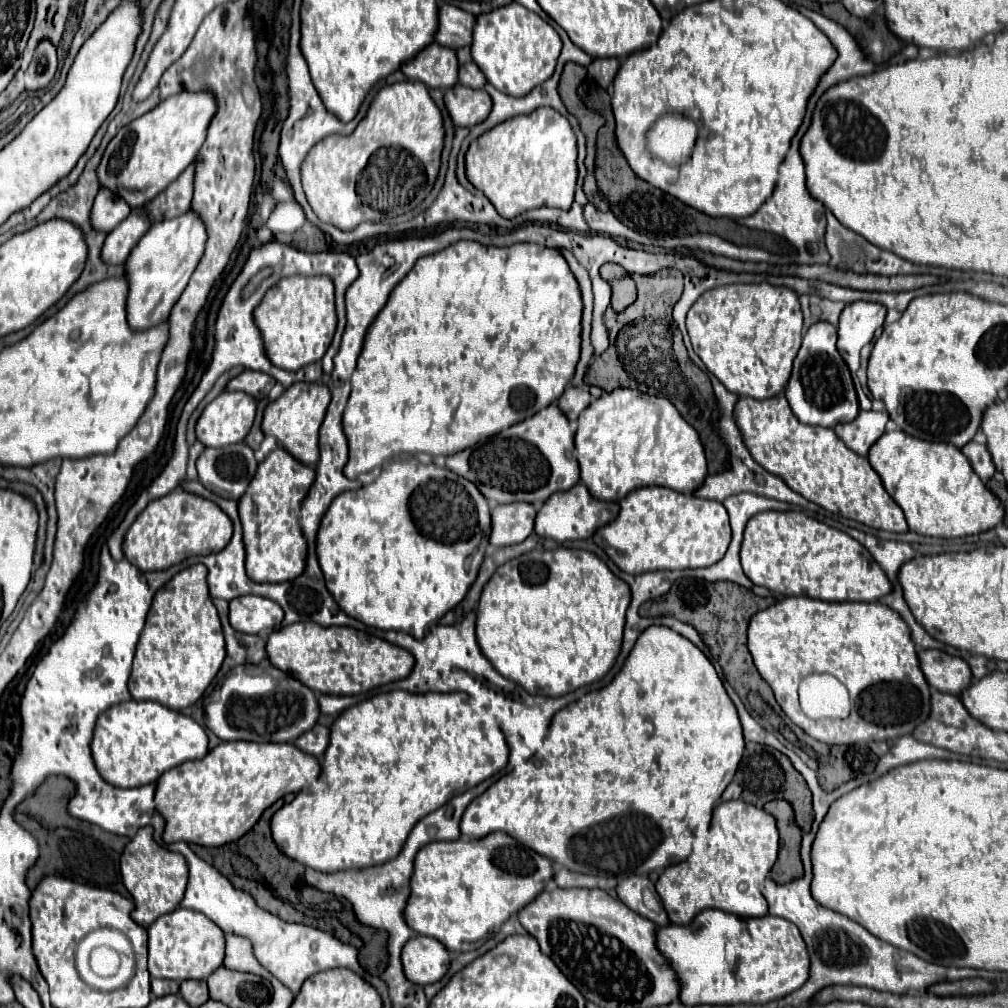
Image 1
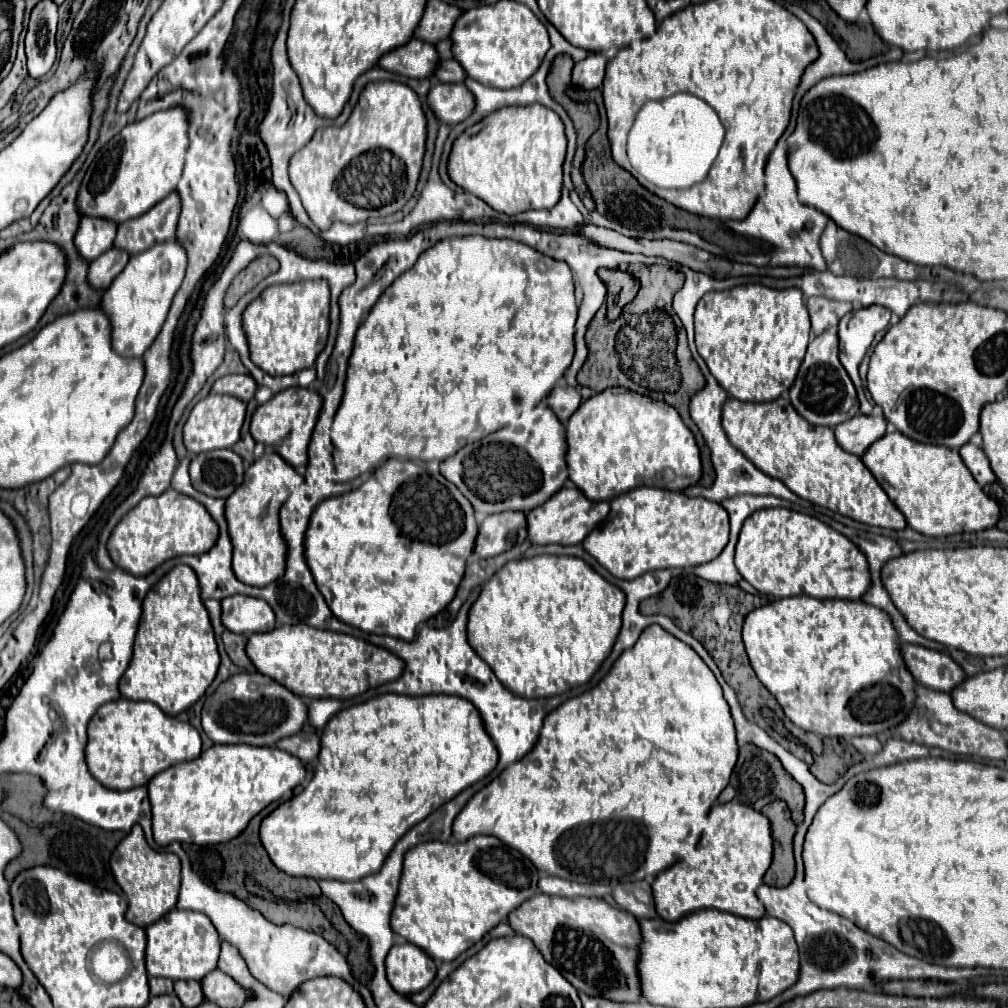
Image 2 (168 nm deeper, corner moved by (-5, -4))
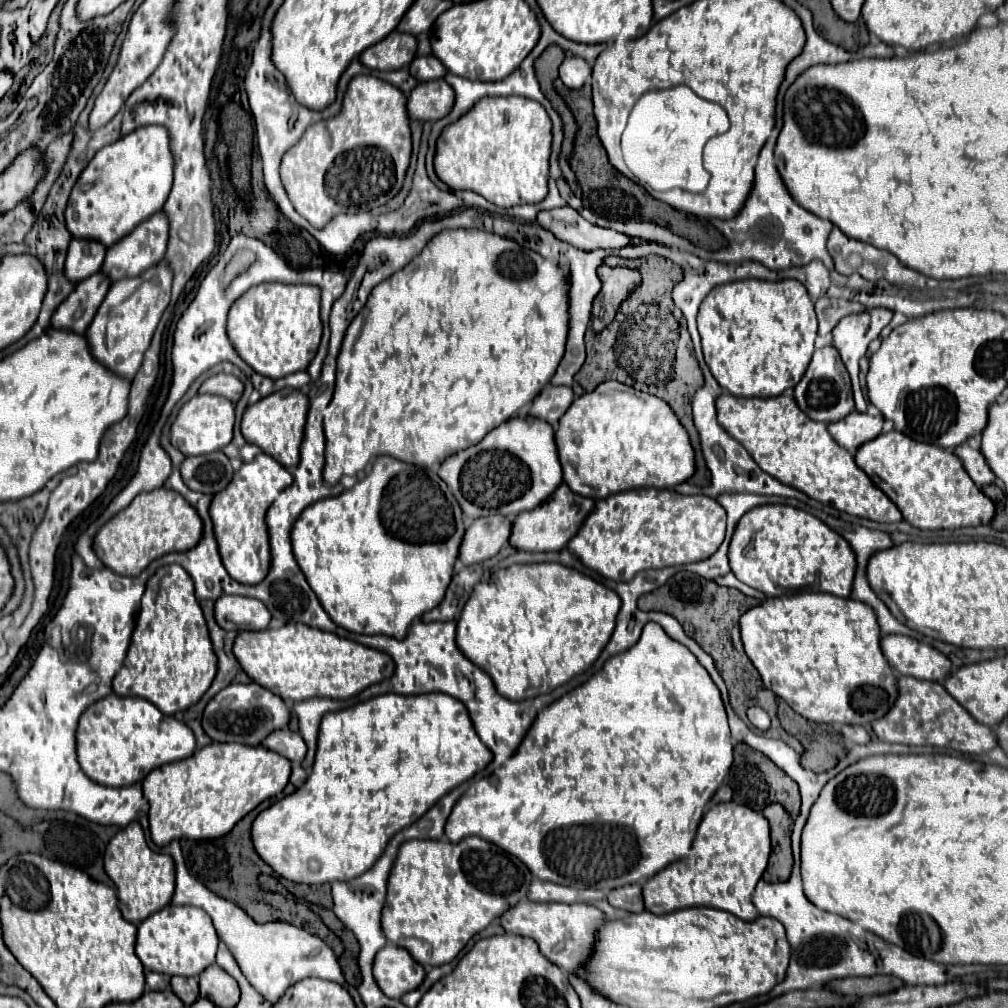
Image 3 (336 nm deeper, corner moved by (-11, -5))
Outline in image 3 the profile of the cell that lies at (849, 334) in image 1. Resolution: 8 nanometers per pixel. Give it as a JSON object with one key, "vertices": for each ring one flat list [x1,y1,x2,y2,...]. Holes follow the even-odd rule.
{"vertices":[[872,308,864,310,860,314,848,314,838,322,838,326,832,330,834,336,834,346,840,352,840,358,852,378,854,386,854,400,856,400,856,410,866,412,868,404,860,394,860,384,858,384,858,360,866,354,868,344,880,336,880,332,890,324,894,312,888,308]]}

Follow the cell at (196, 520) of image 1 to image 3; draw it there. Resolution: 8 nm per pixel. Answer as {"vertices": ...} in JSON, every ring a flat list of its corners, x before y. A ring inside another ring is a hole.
{"vertices":[[156,488,138,494,128,508,106,522,96,534,94,550,106,568,116,574,138,576,152,560,168,552,186,552,194,548,202,538,202,530,202,518,198,518,198,512,178,492]]}

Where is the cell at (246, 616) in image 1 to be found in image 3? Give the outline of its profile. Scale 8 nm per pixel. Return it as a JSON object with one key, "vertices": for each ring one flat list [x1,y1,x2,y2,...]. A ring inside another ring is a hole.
{"vertices":[[222,596,216,600,216,622,224,630,266,630,270,612,256,598]]}

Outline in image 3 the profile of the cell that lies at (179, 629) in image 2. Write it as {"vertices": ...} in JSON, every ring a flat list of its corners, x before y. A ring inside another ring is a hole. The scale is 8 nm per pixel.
{"vertices":[[178,564,158,568,142,596,142,610,136,620,128,656,112,684,114,692,118,696,146,698,164,714,176,714,188,710,204,696,216,670,218,658,210,642,202,608,194,596,192,578]]}

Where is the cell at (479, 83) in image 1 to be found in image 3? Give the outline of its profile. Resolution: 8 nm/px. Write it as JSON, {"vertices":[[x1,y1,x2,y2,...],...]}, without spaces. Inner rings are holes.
{"vertices":[[418,56,410,64,410,74,416,80,426,82,426,80,440,80,440,78,444,78,448,74,448,70,434,56]]}

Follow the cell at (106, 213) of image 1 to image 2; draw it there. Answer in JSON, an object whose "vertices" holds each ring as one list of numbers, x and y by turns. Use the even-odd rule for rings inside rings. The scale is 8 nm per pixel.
{"vertices":[[82,217,74,235,74,245,78,255,90,263,112,247,112,237,116,237,116,225,96,221,94,217]]}

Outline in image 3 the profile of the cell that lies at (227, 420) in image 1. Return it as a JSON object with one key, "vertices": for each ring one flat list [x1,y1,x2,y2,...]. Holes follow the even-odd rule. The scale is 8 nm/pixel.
{"vertices":[[198,394,190,402,182,406,178,412,174,424,172,424,172,444,184,454,184,456,198,456,198,454,210,454,216,450,222,450,226,444,232,442,236,424,236,412,234,402,212,396,212,394]]}

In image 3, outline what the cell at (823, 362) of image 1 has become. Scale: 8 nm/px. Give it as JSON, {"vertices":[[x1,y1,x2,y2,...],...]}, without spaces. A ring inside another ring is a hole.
{"vertices":[[826,344,824,348,814,352,806,374,802,376,802,380,794,388,794,398,796,398,796,402,800,406,800,410,806,412,806,416,816,420,816,422,826,422,826,424,838,422,838,420,846,418,850,412,854,412,850,376,848,376,846,368,844,368,844,364,840,360,838,350,832,344]]}

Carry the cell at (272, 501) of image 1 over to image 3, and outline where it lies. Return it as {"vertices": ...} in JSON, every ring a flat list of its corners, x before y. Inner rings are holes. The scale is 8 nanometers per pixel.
{"vertices":[[258,454,252,462,246,462,236,474,234,480,230,482,230,486,226,486,226,490,218,492,210,504,210,516,214,522,214,530,216,530,216,540,218,540,218,550,222,556,222,562,228,570,228,574,240,582,240,584,258,584,266,578,266,574,270,572,270,534,268,534,268,526,266,526,266,512,272,506,272,502,280,496,280,492,284,488,288,488,294,482,292,474,278,462,274,462,274,458,270,458,268,454]]}

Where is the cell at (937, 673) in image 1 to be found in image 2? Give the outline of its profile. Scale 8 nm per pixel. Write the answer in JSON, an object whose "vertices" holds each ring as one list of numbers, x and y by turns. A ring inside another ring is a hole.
{"vertices":[[900,645,900,655,914,681,928,689,950,693,966,677,960,665,946,653,922,645]]}

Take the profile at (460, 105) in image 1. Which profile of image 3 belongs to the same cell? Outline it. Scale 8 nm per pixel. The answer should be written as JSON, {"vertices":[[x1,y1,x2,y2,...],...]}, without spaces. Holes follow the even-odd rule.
{"vertices":[[432,80,432,82,420,82,408,96,408,114,414,120,422,122,434,122,450,114,450,106,454,106,454,90,450,90,446,80]]}

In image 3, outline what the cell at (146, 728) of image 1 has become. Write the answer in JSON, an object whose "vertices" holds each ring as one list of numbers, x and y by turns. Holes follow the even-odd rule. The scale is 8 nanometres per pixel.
{"vertices":[[110,694,92,704,80,718,78,762,88,778,104,786,132,786,142,782,154,768,184,760,194,754,194,732,180,720,162,714,144,698,122,698]]}

